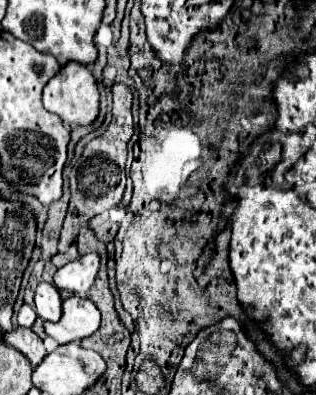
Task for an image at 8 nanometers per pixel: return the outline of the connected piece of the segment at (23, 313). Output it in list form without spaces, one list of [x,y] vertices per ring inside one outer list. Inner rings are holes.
[[[24,304],[24,306],[20,308],[20,312],[18,312],[18,324],[30,328],[30,326],[34,324],[34,320],[36,320],[36,312],[34,312],[28,304]]]

